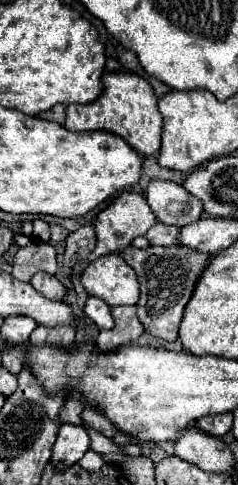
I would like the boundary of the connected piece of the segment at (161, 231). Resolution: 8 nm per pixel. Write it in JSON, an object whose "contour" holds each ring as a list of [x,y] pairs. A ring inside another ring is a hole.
{"contour":[[[156,222],[156,224],[146,232],[146,238],[148,238],[150,246],[170,246],[170,244],[176,244],[178,230],[180,230],[180,228],[174,228],[174,226],[166,226],[166,224]]]}

